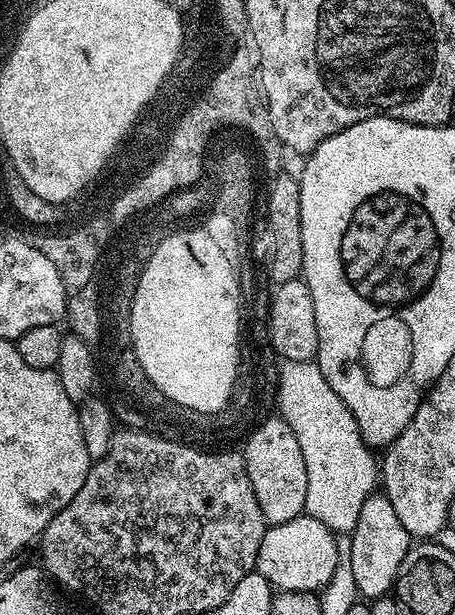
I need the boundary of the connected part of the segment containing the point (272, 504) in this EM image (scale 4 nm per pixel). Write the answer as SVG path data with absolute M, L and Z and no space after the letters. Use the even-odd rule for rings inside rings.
M280 415L270 416L265 416L249 432L242 445L242 456L246 463L246 475L250 475L250 487L254 487L254 499L258 499L258 507L262 507L265 522L277 525L290 523L290 519L305 512L307 475L306 462L294 431Z

